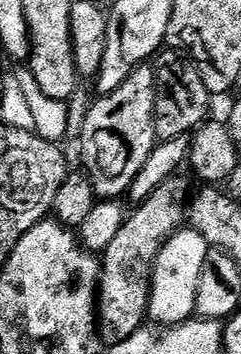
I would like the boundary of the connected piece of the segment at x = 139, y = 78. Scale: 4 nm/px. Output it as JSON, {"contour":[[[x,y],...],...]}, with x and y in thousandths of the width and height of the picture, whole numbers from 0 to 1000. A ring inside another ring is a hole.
{"contour":[[[589,181],[477,260],[415,268],[357,316],[336,345],[336,458],[407,562],[485,565],[531,551],[548,511],[651,412],[660,393],[635,347],[647,280],[651,201],[631,184]]]}

